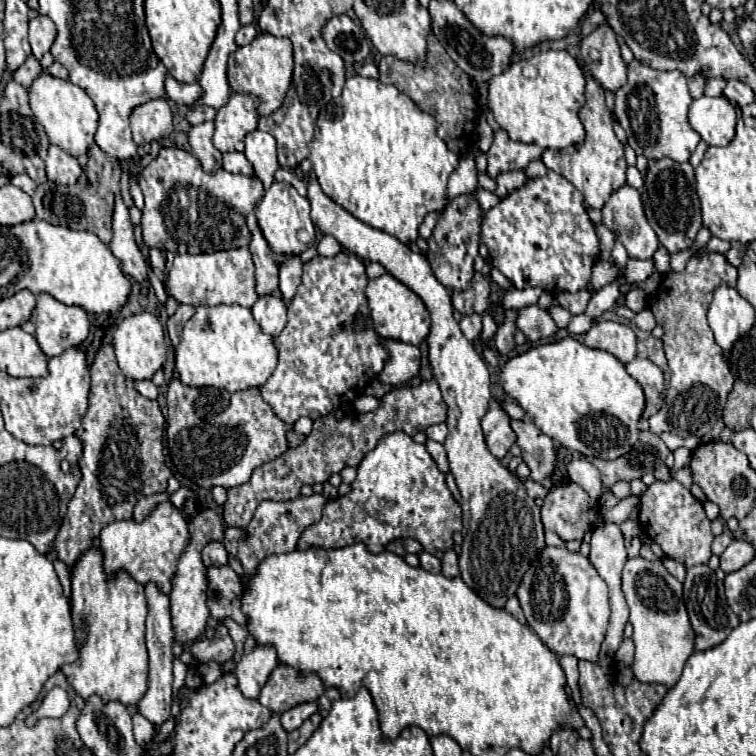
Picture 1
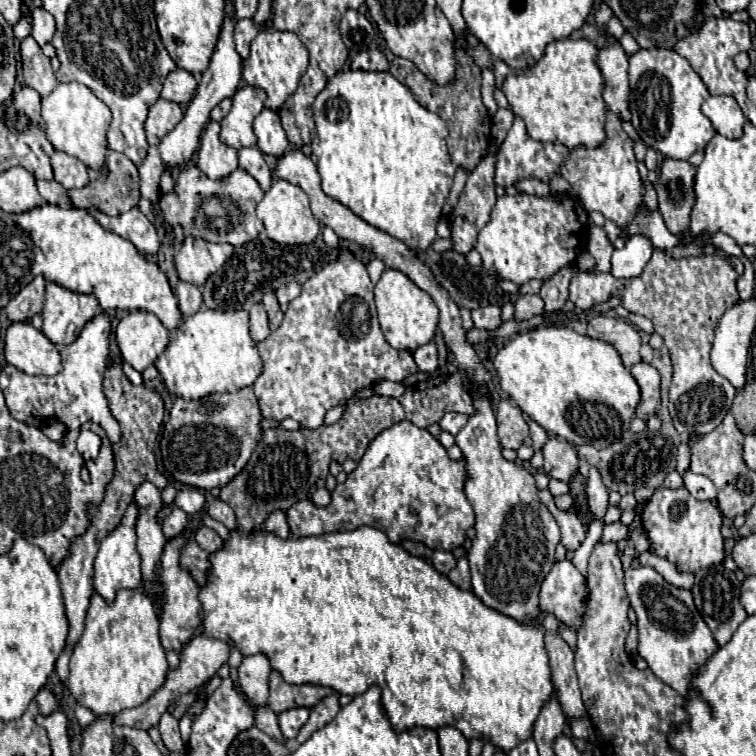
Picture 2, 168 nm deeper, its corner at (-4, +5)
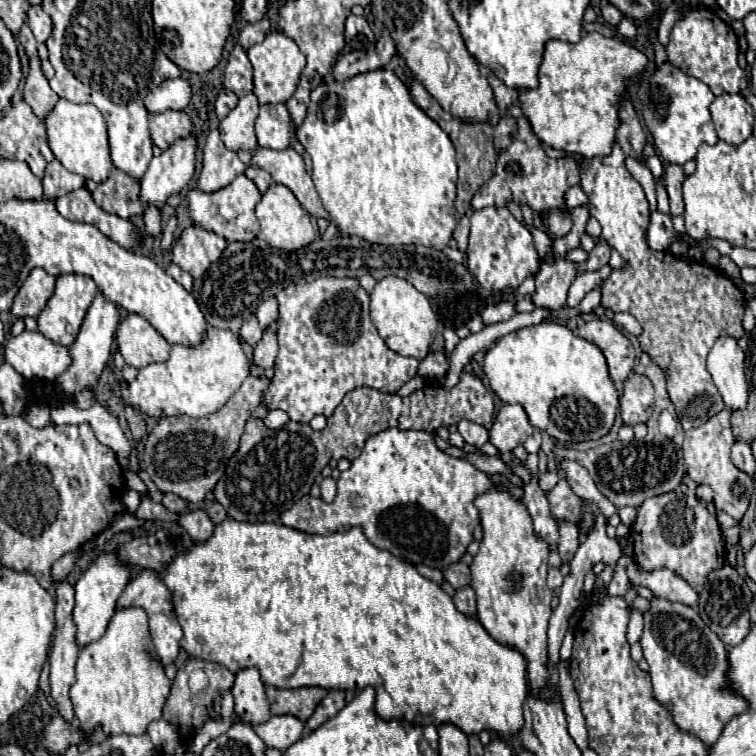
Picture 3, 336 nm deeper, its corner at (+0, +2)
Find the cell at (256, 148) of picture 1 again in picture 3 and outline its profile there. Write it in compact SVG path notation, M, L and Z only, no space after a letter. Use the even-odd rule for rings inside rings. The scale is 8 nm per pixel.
M286 103L260 105L260 115L256 119L256 137L260 147L286 149L292 139L292 119L288 115Z

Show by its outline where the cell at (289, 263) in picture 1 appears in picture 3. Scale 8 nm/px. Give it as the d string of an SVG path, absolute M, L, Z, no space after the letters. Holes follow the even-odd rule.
M274 297L266 299L266 301L258 307L256 315L258 315L258 323L260 323L262 329L272 327L272 325L276 323L276 319L278 319L278 303L276 303L276 299L274 299Z

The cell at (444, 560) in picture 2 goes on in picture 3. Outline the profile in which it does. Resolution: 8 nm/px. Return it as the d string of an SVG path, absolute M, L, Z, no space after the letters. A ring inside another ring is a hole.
M456 563L450 565L444 571L444 579L454 587L454 589L464 589L470 585L470 567L464 563Z

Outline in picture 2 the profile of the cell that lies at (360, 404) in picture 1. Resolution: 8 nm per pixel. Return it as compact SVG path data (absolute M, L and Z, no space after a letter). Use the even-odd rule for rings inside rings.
M382 380L378 384L374 384L372 388L376 392L376 396L402 396L406 386L400 382L390 382L390 380Z

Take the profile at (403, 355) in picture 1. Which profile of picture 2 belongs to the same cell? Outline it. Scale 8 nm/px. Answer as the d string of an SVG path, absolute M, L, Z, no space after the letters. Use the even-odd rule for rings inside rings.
M428 342L420 348L416 348L412 352L412 356L414 356L414 362L420 372L434 372L438 368L438 352L436 352L434 342Z

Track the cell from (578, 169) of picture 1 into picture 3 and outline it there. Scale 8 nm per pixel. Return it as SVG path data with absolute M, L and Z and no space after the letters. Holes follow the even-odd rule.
M614 143L612 153L608 157L596 157L596 159L584 159L580 171L582 171L582 183L580 187L588 193L588 205L590 215L598 219L602 233L601 238L608 241L611 248L622 253L622 259L626 265L622 269L612 269L610 277L604 281L602 287L601 305L610 307L612 311L626 311L638 319L642 325L642 333L638 335L640 347L644 353L650 355L650 359L662 368L666 373L667 391L676 407L676 413L680 417L682 427L694 429L708 421L712 415L724 409L724 403L720 399L720 393L716 391L712 377L706 371L706 355L710 347L714 345L716 337L720 335L732 335L734 339L748 337L748 333L742 327L742 315L744 315L744 295L740 289L722 275L718 269L708 267L704 263L678 259L672 253L652 251L646 241L646 229L650 219L648 199L644 195L644 189L624 167L624 151L618 143Z

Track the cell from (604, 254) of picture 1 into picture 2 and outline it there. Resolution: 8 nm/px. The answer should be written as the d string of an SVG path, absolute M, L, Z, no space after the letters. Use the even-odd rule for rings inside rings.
M590 226L590 230L588 230L588 252L596 260L594 272L608 272L610 270L610 256L614 252L614 246L608 240L604 228Z

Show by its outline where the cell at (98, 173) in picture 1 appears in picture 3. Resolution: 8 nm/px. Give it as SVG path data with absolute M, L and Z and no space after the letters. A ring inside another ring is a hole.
M114 169L108 181L100 183L98 189L92 193L94 201L104 211L114 213L122 219L130 219L144 213L138 195L140 195L140 183L120 169Z

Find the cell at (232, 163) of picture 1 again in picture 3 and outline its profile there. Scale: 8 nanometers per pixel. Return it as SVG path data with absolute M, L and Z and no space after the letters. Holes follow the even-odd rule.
M248 167L244 175L256 183L256 187L258 187L258 191L260 191L260 193L264 193L264 191L266 191L266 189L268 189L272 183L271 176L268 175L266 171L262 171L262 169L254 169L254 167Z

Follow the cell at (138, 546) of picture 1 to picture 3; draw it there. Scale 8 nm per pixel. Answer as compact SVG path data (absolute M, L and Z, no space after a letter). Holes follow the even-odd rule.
M114 551L100 555L78 579L76 587L74 587L74 611L72 611L72 619L76 625L76 645L78 647L86 647L88 643L94 643L96 639L100 639L108 627L110 617L116 611L116 601L120 597L120 593L124 591L126 583L128 583L128 567L122 565L118 561L118 555Z

